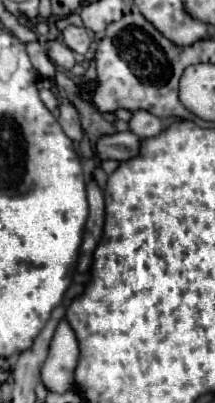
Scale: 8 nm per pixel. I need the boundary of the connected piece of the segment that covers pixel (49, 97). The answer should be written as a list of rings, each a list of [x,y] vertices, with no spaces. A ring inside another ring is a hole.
[[[41,90],[41,100],[51,110],[51,114],[57,118],[59,116],[59,100],[57,100],[57,96],[51,90]]]

